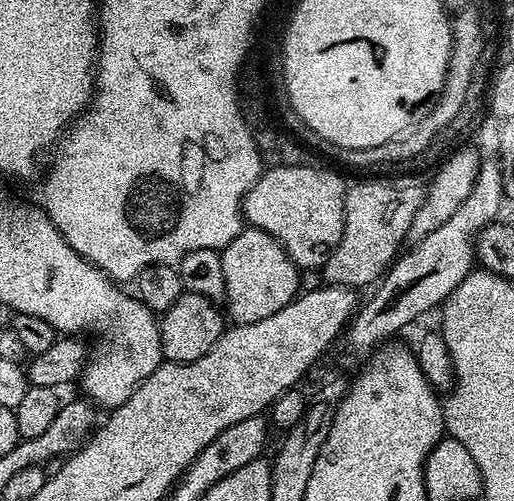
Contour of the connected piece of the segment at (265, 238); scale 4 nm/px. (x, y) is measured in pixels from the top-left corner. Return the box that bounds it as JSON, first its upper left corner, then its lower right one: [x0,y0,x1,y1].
[221,227,301,324]

